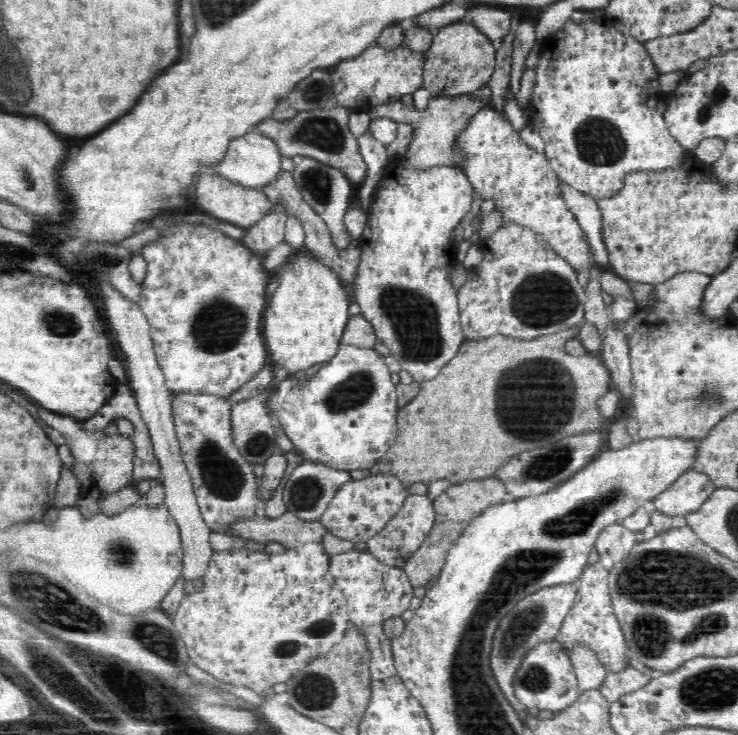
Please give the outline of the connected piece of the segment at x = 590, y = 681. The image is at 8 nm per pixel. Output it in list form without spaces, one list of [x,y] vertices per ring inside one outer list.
[[[578,646],[568,658],[576,675],[581,694],[585,691],[603,689],[608,672],[595,658],[594,651],[588,650],[584,646]]]

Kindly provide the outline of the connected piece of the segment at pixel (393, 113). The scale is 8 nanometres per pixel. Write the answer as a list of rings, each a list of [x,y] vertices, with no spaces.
[[[470,93],[458,97],[433,97],[424,109],[416,109],[414,105],[406,106],[398,101],[371,108],[368,113],[370,120],[389,118],[398,123],[408,123],[414,134],[404,154],[403,166],[407,170],[428,171],[434,167],[463,167],[468,162],[468,154],[460,148],[465,128],[482,110],[488,110],[488,102],[484,103]]]

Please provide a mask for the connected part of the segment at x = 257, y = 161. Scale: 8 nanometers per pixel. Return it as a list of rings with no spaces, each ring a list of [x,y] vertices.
[[[251,130],[250,136],[246,140],[234,140],[234,144],[229,144],[229,150],[226,152],[226,162],[222,162],[222,168],[206,167],[206,174],[216,174],[227,178],[231,183],[239,184],[240,187],[251,188],[251,190],[260,190],[276,182],[278,175],[281,174],[282,153],[278,145],[267,136],[264,136],[256,130]]]

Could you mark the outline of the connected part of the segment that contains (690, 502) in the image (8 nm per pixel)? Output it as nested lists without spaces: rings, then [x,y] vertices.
[[[692,468],[673,487],[652,501],[656,511],[668,516],[682,516],[696,512],[708,500],[709,494],[716,490],[708,475]]]

